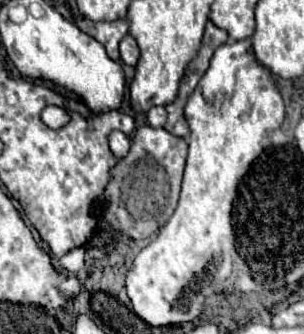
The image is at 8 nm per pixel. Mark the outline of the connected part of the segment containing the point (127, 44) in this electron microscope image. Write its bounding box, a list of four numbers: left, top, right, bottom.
[119,36,139,66]

